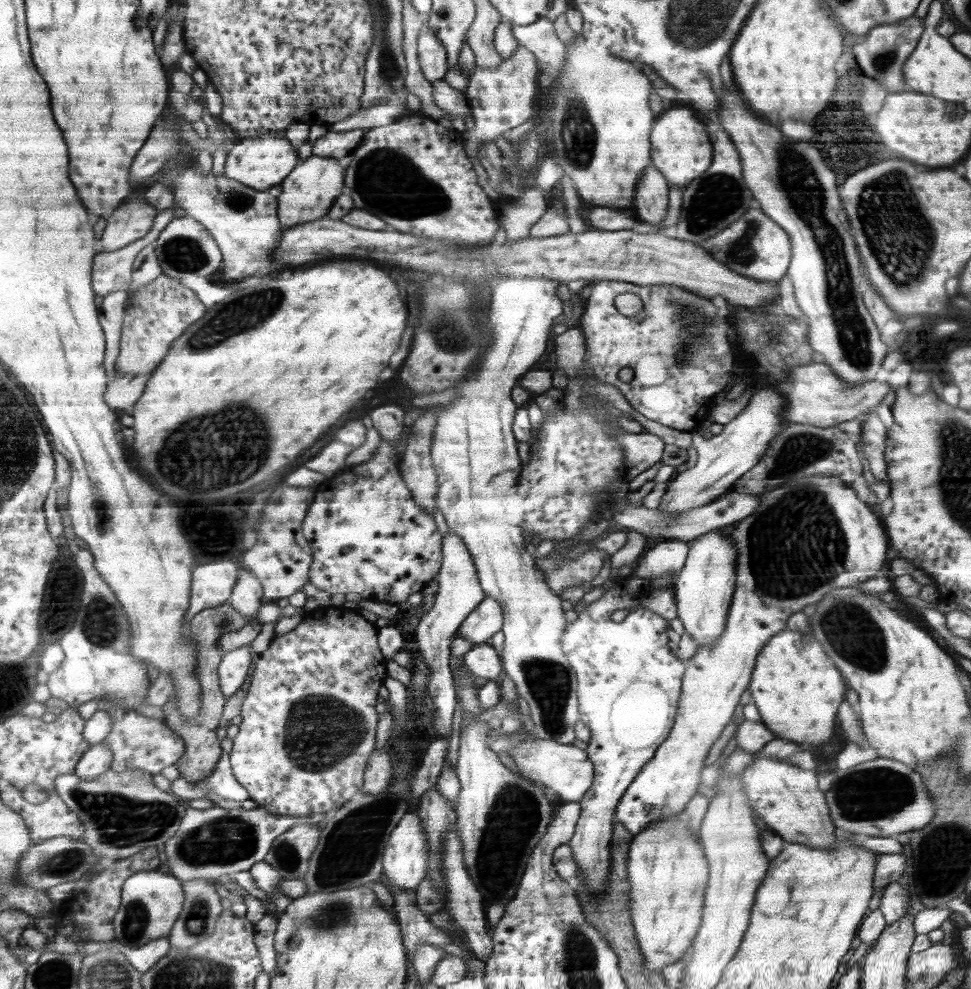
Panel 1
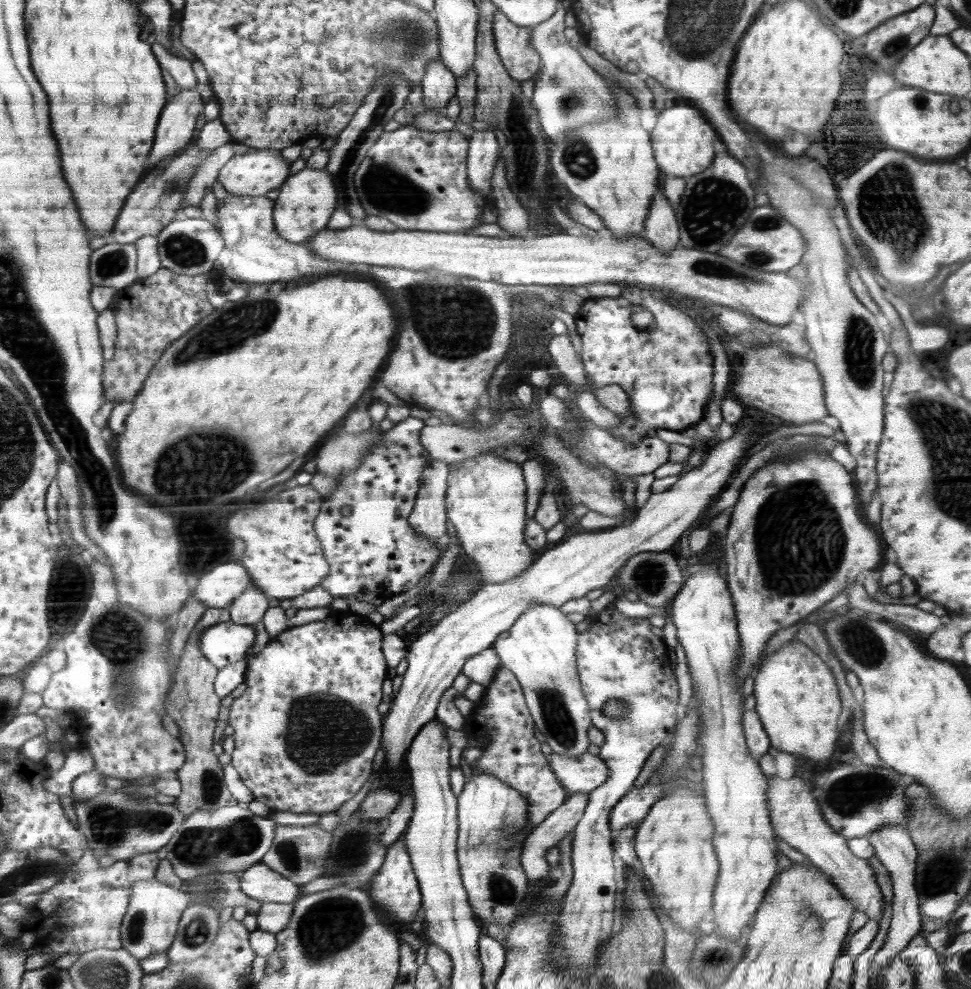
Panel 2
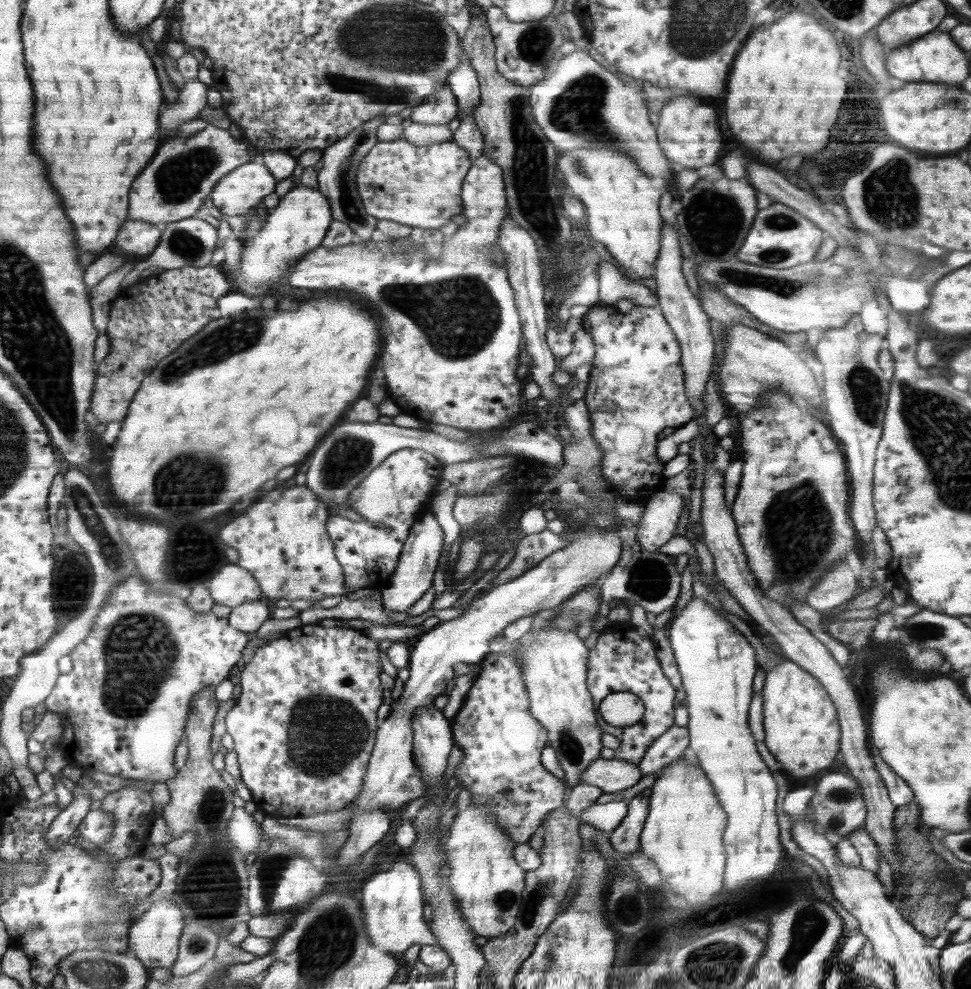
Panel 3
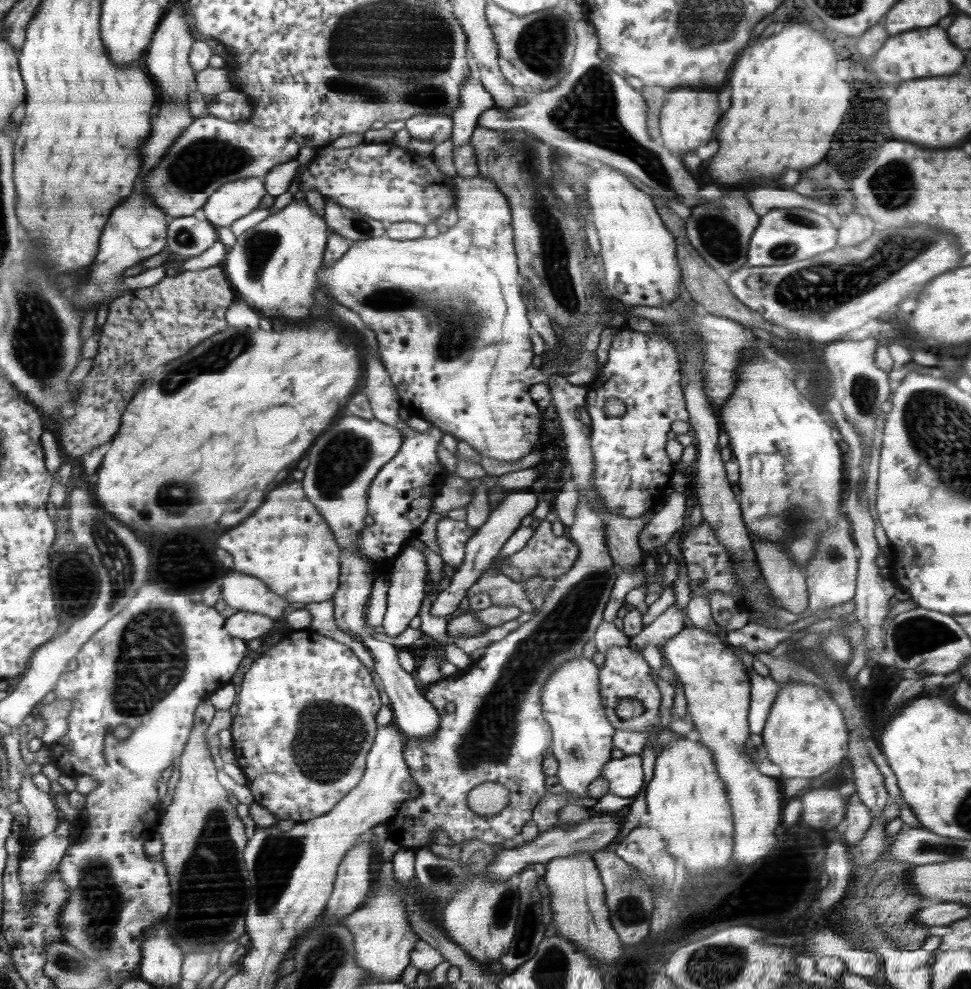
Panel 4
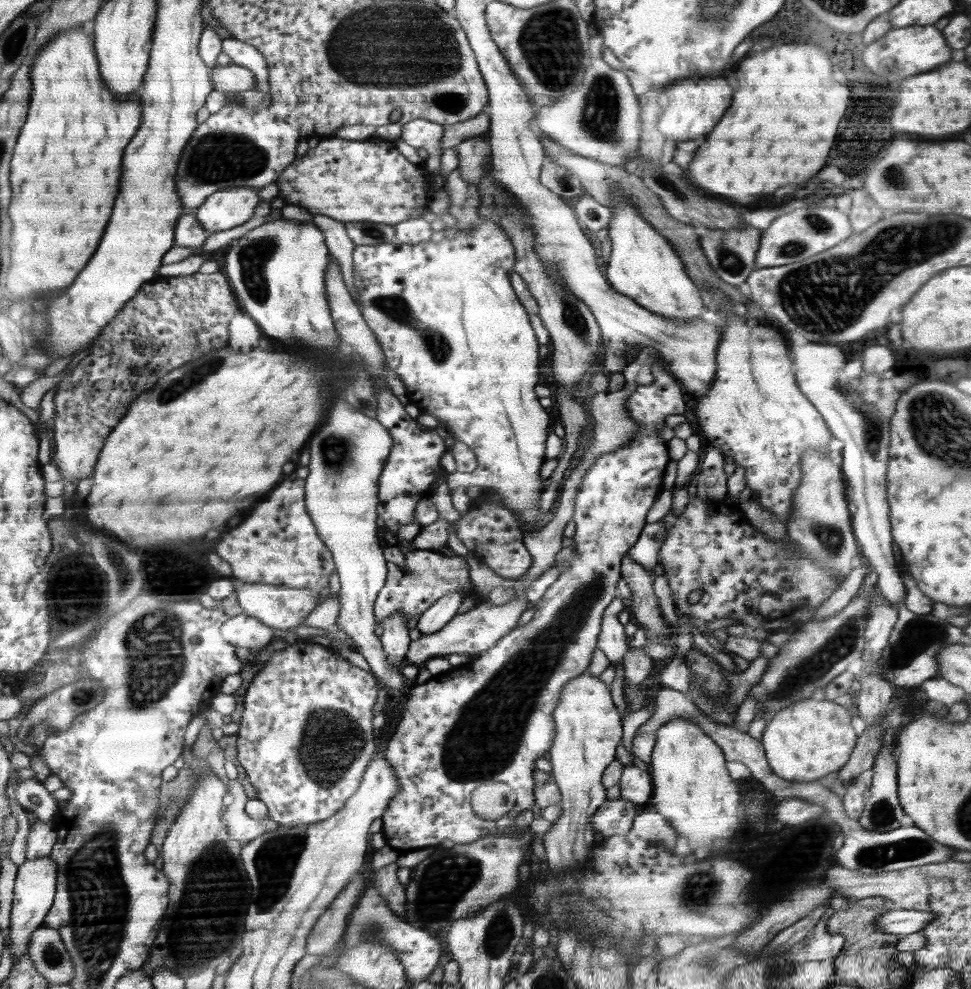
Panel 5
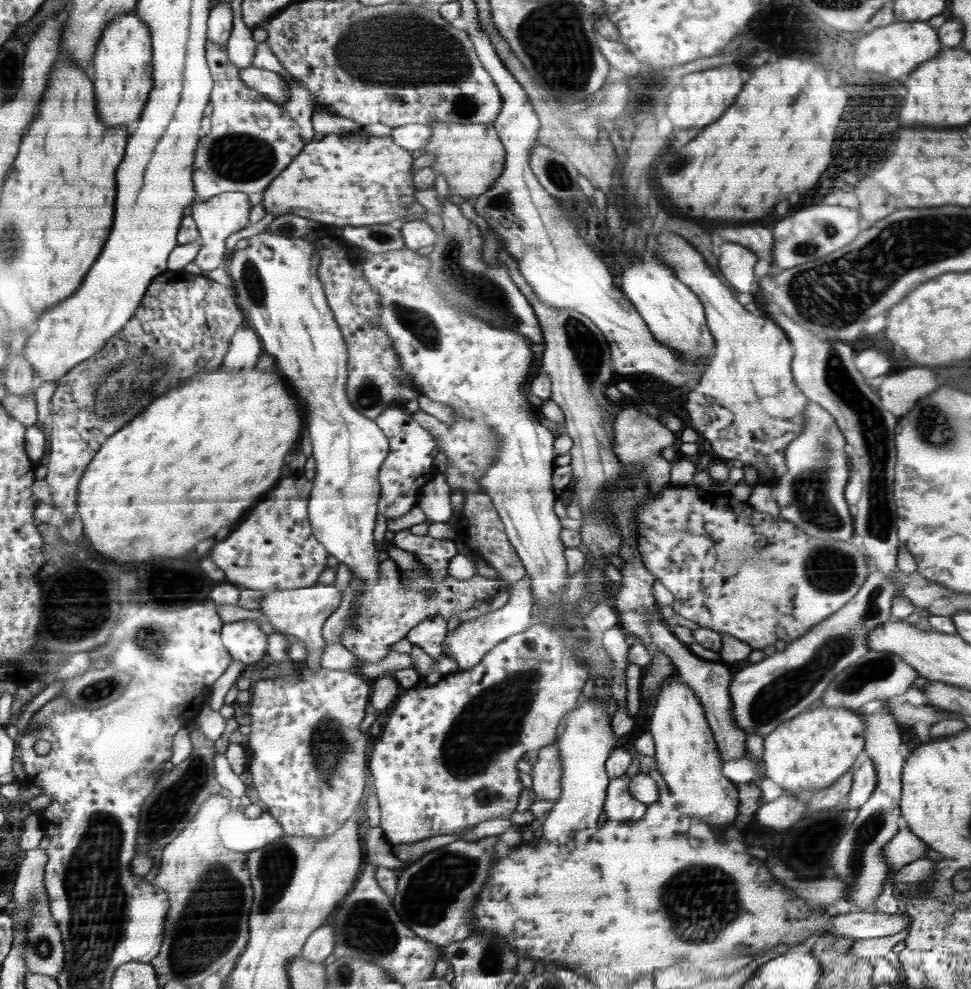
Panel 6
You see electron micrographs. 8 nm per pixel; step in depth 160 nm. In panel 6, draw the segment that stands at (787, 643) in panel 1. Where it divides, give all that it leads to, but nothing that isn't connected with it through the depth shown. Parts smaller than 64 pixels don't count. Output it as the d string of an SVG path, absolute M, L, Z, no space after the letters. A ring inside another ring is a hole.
M822 705L781 723L764 737L765 776L794 796L828 789L850 771L850 766L864 748L861 717L850 709Z

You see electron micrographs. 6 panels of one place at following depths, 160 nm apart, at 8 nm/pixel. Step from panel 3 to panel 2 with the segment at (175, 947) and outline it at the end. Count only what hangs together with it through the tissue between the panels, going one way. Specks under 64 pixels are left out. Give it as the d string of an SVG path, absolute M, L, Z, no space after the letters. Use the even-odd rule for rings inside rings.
M156 880L132 885L127 911L120 923L122 949L142 959L155 952L167 952L177 936L178 920L188 908L190 896Z

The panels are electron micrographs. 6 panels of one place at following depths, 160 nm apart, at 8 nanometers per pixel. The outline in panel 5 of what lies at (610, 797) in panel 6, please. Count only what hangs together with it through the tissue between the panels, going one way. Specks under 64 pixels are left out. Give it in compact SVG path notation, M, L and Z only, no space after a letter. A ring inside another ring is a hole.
M619 796L618 799L607 799L603 806L595 813L592 818L592 826L594 834L602 834L604 838L611 836L620 836L626 834L633 825L633 820L636 818L636 804Z

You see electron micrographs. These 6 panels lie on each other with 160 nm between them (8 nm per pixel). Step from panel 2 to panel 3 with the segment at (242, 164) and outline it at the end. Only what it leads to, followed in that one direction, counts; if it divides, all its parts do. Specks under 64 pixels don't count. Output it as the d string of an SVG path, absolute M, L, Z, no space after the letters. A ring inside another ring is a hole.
M262 156L241 165L218 182L210 195L212 205L225 217L246 215L262 204L262 198L275 192L276 178Z

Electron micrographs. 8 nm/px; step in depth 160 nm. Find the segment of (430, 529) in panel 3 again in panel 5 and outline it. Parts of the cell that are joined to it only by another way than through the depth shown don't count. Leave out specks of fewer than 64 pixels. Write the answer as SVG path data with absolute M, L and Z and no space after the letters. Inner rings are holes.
M397 610L393 616L389 616L383 620L383 634L379 637L383 644L384 655L386 659L394 665L394 668L402 668L405 663L406 654L410 647L410 637L408 629L403 617L403 612Z

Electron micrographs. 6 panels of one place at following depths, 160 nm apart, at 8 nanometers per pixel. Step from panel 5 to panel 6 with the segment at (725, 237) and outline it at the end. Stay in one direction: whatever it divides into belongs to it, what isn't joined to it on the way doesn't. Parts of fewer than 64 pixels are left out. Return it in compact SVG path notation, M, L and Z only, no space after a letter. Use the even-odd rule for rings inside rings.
M726 242L719 247L722 255L714 261L715 268L721 270L729 285L738 293L750 292L756 280L754 264L758 262L754 251L737 243Z

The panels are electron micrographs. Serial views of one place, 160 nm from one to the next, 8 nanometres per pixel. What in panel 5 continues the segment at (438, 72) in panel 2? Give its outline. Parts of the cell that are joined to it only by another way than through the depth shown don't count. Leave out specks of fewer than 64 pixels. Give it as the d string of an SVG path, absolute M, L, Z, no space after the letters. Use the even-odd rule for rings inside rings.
M415 119L402 127L401 139L414 148L424 148L429 154L427 168L434 175L439 174L441 161L441 138L445 126L426 119Z

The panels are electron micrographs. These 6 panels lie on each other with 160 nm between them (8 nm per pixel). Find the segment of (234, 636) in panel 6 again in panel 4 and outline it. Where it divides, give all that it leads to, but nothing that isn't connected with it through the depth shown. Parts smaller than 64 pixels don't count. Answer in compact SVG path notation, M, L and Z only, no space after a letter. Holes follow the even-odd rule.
M236 611L226 620L226 630L230 635L248 641L270 634L272 628L274 620L257 612Z

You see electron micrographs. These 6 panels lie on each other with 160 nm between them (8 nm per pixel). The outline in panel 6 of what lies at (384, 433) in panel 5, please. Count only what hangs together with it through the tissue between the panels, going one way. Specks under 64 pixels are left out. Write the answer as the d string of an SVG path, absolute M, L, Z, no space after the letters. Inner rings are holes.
M268 230L248 238L249 246L244 249L234 249L230 253L229 262L225 265L231 280L233 280L233 290L235 290L236 298L240 307L248 314L249 324L258 333L263 350L271 356L276 356L276 366L278 370L288 378L288 384L292 386L292 390L296 390L296 396L300 398L300 402L304 404L304 418L308 418L308 436L312 440L312 452L314 452L316 475L313 482L316 482L316 490L311 490L311 498L308 506L308 514L310 514L311 526L316 526L316 538L320 538L320 542L324 542L324 546L328 546L328 550L332 550L332 556L337 558L340 563L348 565L348 568L353 572L353 576L357 576L364 580L366 589L374 586L375 582L379 580L379 564L376 560L376 548L374 548L374 524L376 524L376 502L379 502L378 496L382 493L382 486L378 484L379 476L378 470L387 458L390 450L390 439L384 434L380 427L370 418L366 418L360 411L356 410L350 403L347 397L347 343L343 338L343 331L340 330L339 323L335 321L335 314L328 307L326 291L323 289L323 283L320 282L318 270L319 264L322 260L318 251L315 250L316 244L308 241L308 236L294 238L291 234L289 236L282 236L282 234L272 235Z

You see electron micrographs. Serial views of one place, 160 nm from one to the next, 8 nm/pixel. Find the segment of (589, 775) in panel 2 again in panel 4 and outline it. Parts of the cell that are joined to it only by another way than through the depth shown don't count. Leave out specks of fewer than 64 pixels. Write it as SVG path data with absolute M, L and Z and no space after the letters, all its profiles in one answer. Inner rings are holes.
M632 754L612 759L604 766L601 776L608 782L610 794L622 798L636 796L644 784L642 757L640 754Z

